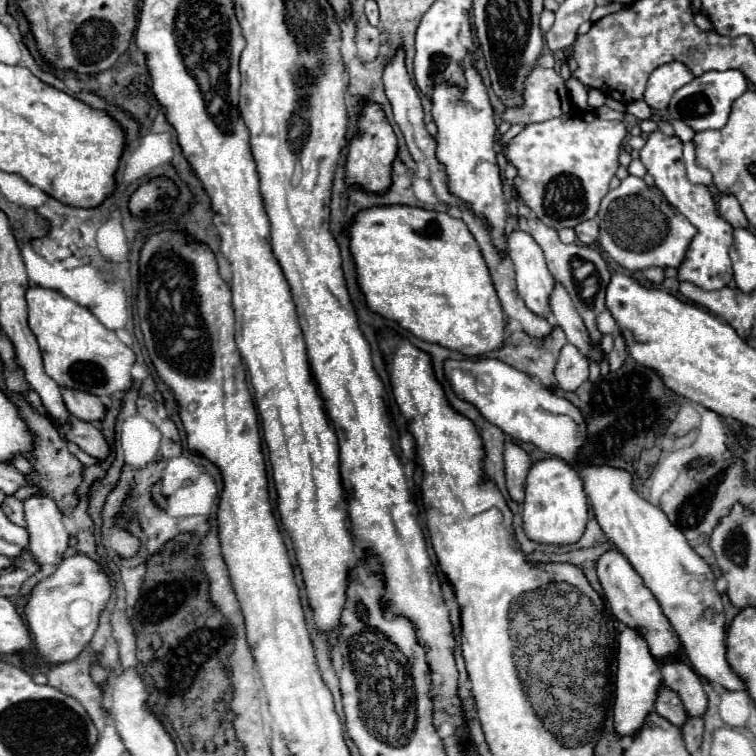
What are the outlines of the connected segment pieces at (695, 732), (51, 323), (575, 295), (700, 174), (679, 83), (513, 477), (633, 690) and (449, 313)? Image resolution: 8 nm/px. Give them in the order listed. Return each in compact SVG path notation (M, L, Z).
M688 717L688 721L682 727L682 735L684 735L684 745L690 753L700 749L702 743L702 733L704 733L704 721L702 719L694 719Z
M30 287L26 291L28 323L34 331L46 373L60 385L60 389L78 389L98 397L112 397L132 387L130 369L136 361L134 351L126 347L112 329L106 329L86 307L58 295L44 287Z
M518 219L520 223L520 229L528 235L534 237L534 241L542 247L544 255L546 255L546 263L548 263L548 269L550 273L556 277L556 281L568 291L568 295L572 297L574 301L574 307L576 311L580 313L580 317L584 319L588 331L590 331L590 337L594 343L600 343L602 335L600 331L596 329L596 315L602 313L606 309L604 305L604 297L606 297L606 287L608 287L608 281L610 281L610 271L608 271L608 265L606 261L602 259L602 255L592 249L592 247L586 247L586 245L578 245L578 243L572 243L572 245L564 245L560 239L558 239L558 231L552 229L552 227L546 227L540 219Z
M684 143L684 163L686 163L686 173L688 179L696 185L712 185L712 175L708 169L702 169L696 165L696 155L694 155L694 143Z
M674 61L674 63L660 65L658 69L652 71L652 75L648 79L648 85L644 91L644 101L652 109L666 109L674 91L688 85L692 79L694 79L694 75L684 63Z
M506 443L504 449L504 465L506 465L506 487L512 497L512 501L522 503L524 499L524 485L526 485L526 475L530 469L530 457L524 449L520 449L514 443Z
M624 629L620 635L620 647L618 647L618 671L616 671L616 701L614 701L614 731L618 735L630 735L634 737L642 723L646 721L646 715L654 709L654 699L658 695L658 687L662 685L662 675L658 661L652 657L646 641L636 629Z
M410 205L368 207L366 211L358 211L358 215L354 215L352 223L344 229L344 235L350 239L358 285L370 311L382 315L384 319L396 321L418 339L438 343L468 357L480 357L502 345L502 329L506 327L506 319L500 299L494 291L480 247L462 219Z

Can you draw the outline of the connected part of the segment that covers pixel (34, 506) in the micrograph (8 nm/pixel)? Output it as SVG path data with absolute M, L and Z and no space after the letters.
M34 495L24 501L26 529L30 533L28 551L42 565L56 565L68 549L68 533L62 523L62 511L46 495Z

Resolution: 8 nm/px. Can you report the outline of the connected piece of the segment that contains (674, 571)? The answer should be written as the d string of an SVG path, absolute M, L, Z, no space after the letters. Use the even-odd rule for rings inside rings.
M582 465L580 477L602 531L660 601L660 607L676 629L682 641L682 651L686 659L690 659L694 671L728 691L746 689L742 679L726 661L726 619L720 593L716 591L716 577L710 565L688 545L682 531L668 521L660 507L636 495L628 471L608 465Z

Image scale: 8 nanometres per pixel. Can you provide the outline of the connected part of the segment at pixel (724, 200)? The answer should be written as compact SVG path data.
M720 195L718 211L732 227L748 227L744 211L742 211L742 207L734 195Z

